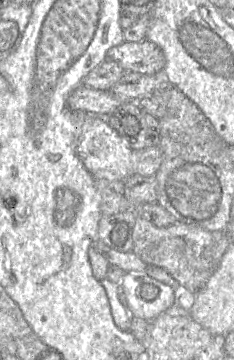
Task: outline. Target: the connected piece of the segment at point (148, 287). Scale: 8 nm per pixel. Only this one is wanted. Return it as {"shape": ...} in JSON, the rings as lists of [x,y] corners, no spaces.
{"shape":[[[146,271],[126,272],[118,283],[118,297],[126,305],[132,317],[152,321],[160,314],[165,313],[176,302],[181,289],[177,286],[166,285],[152,277]]]}

